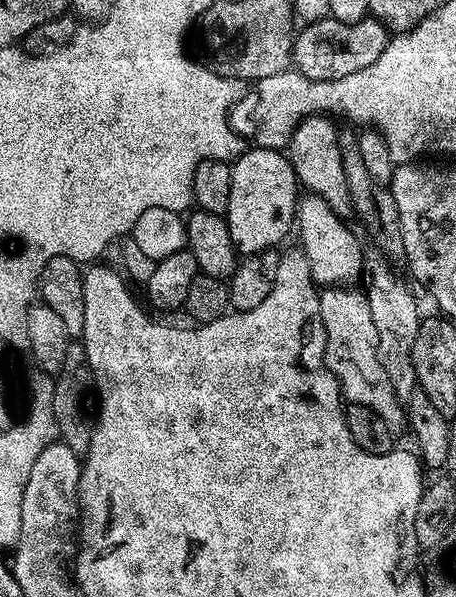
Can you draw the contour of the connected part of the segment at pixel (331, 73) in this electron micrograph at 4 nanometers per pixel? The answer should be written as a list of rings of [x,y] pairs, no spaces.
[[[367,16],[358,22],[341,22],[335,18],[321,18],[297,31],[292,51],[293,69],[300,71],[308,80],[340,80],[340,76],[352,76],[384,52],[388,31],[377,18]]]

